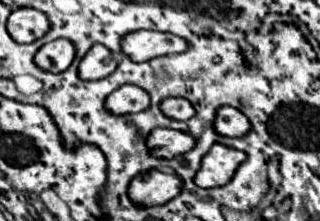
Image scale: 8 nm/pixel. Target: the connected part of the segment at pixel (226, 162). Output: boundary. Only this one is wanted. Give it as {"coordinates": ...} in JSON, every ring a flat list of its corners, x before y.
{"coordinates":[[214,143,212,149,204,155,202,167,196,173,196,185,198,187,222,187,226,185,236,169,246,161,246,153,238,149,230,149,222,143]]}

